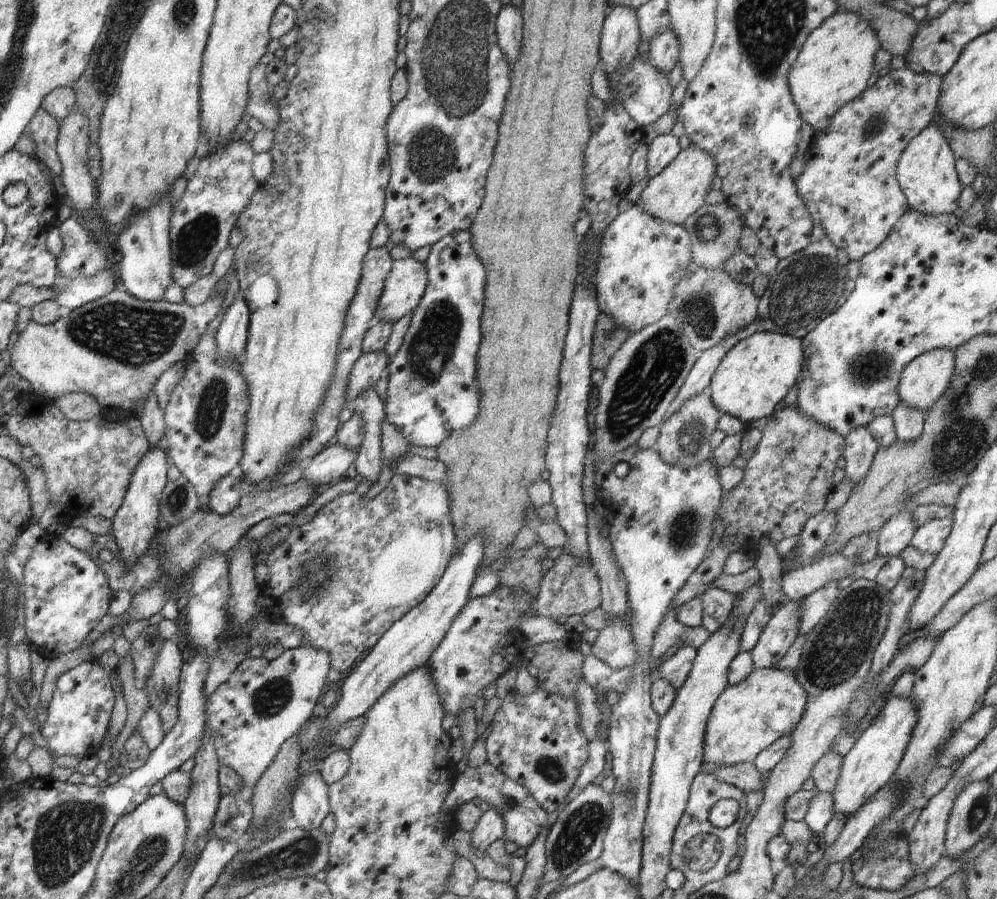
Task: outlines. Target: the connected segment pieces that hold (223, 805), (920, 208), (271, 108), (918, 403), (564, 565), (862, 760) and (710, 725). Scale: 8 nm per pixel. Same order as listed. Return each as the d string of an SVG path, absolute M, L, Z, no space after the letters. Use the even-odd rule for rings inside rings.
M314 647L286 649L278 658L268 660L264 657L248 657L231 674L231 677L206 700L205 718L215 742L219 761L230 767L241 778L241 785L231 793L221 797L213 818L211 836L218 840L236 843L238 838L246 836L251 828L253 808L251 803L254 787L260 777L276 758L280 747L293 734L296 734L308 719L313 718L312 710L318 703L326 676L331 669L328 651Z
M934 122L908 143L897 164L897 179L910 210L933 217L953 214L959 207L957 202L963 187L957 175L956 159L943 131Z
M258 63L250 73L249 99L245 112L249 117L252 116L262 122L264 127L270 130L274 130L280 122L276 103L273 103L268 95L272 85L267 80L265 66Z
M932 349L912 360L901 371L899 400L926 412L949 387L955 356L948 349Z
M565 552L556 559L552 568L544 573L537 594L537 605L534 616L549 616L558 619L561 615L566 617L574 614L585 614L590 610L601 607L601 592L598 576L591 566L584 566L582 562L574 560Z
M912 696L886 698L884 706L870 726L862 732L862 736L848 752L843 755L840 780L832 794L834 812L850 817L860 810L880 788L883 788L894 776L896 768L902 761L904 750L912 740L912 732L916 726L916 708L912 704Z
M758 668L740 684L728 686L714 704L711 717L708 718L704 736L703 764L710 766L735 766L741 763L753 763L760 752L769 748L776 740L791 735L804 716L808 694L798 684L796 674L784 668Z

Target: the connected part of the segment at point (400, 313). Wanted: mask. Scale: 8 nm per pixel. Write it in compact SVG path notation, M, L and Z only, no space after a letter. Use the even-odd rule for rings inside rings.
M414 258L394 260L375 308L378 320L394 324L412 314L427 284L425 262Z

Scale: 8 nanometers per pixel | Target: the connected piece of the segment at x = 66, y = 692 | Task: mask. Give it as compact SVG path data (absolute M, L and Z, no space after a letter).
M90 660L69 666L64 674L60 674L56 691L45 710L47 718L39 729L55 758L66 755L84 758L96 755L100 750L114 708L115 690L110 681L105 668Z

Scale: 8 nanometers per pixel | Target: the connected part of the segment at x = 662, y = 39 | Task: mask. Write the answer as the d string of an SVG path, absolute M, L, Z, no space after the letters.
M669 28L650 42L647 60L663 75L669 75L679 61L679 44Z

